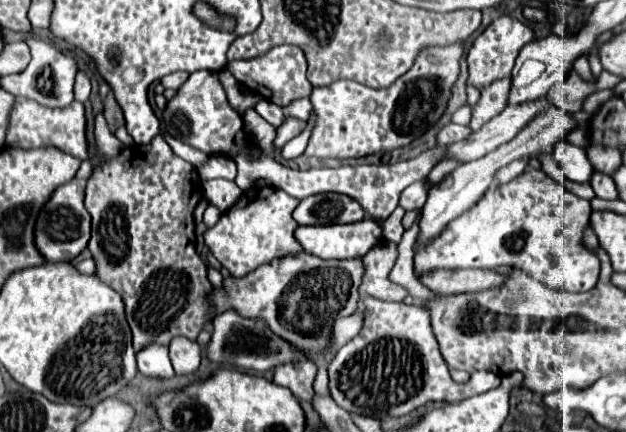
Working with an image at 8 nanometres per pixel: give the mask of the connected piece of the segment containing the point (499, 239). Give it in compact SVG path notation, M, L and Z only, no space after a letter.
M526 170L510 184L488 190L478 204L452 220L442 236L414 256L416 276L440 268L514 266L554 290L588 292L598 282L600 260L582 242L590 220L588 200L568 192L542 170Z

